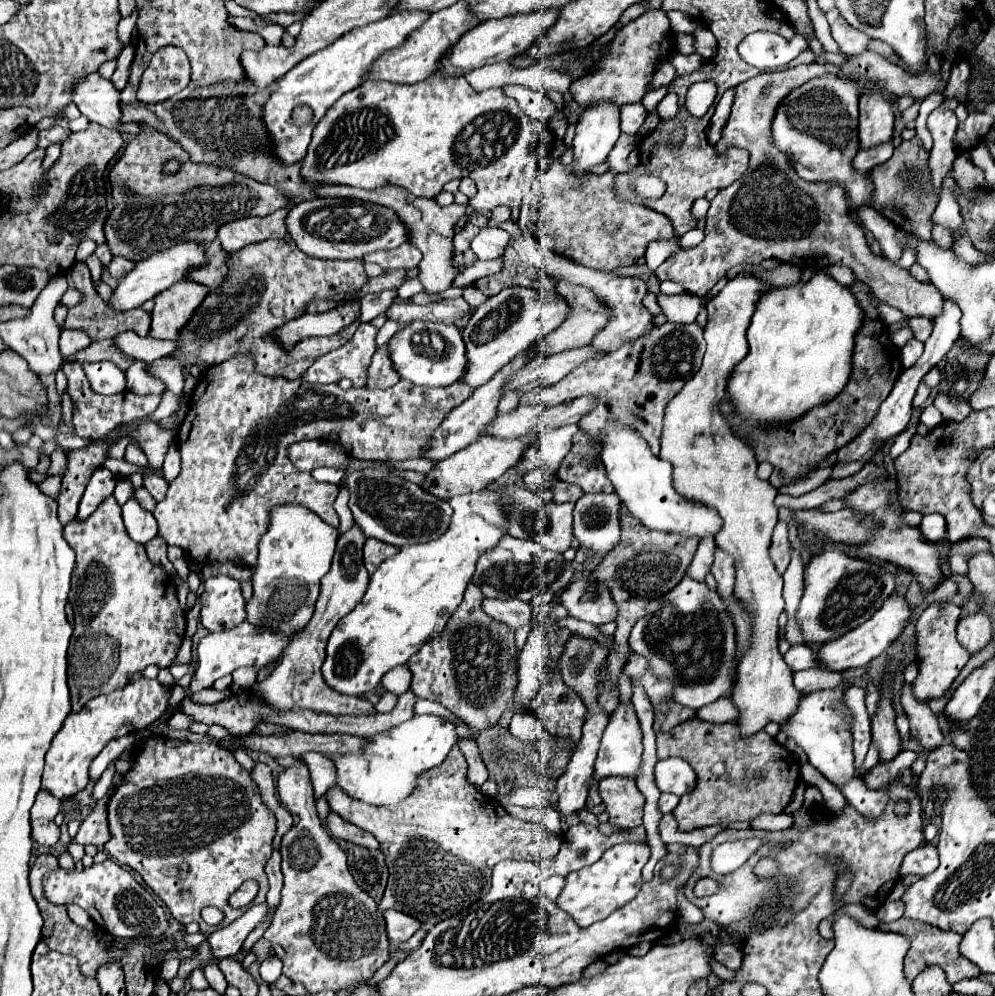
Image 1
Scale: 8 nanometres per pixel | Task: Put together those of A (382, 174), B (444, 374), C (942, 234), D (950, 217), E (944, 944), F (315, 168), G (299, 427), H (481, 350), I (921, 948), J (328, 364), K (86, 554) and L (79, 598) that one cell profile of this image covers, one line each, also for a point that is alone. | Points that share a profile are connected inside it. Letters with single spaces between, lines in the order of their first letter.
A F
B
C
D
E I
G
H
J
K L

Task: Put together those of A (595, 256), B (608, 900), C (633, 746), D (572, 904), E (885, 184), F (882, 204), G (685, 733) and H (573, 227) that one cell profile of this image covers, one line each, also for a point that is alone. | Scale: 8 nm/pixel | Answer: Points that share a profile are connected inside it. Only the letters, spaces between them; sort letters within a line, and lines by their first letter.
A H
B D
C
E F
G

